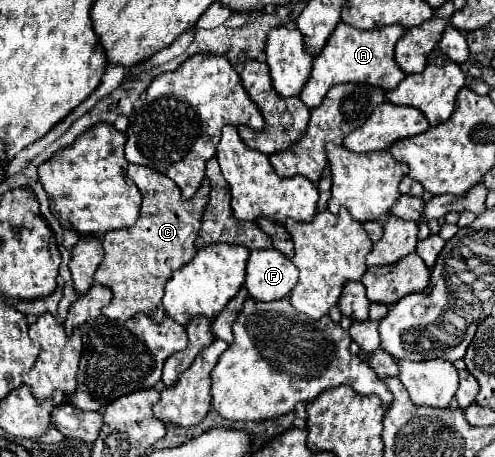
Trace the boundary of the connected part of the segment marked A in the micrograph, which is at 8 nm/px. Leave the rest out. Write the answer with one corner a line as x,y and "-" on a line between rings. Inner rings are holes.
340,22
330,34
322,52
314,58
312,74
302,86
300,100
312,110
322,104
326,92
332,86
344,84
344,82
372,84
382,90
394,90
394,86
398,86
398,82
402,82
402,78
406,76
396,66
396,60
394,60
394,46
402,38
402,34
404,34
404,28
398,24
384,26
378,30
358,30
346,22

